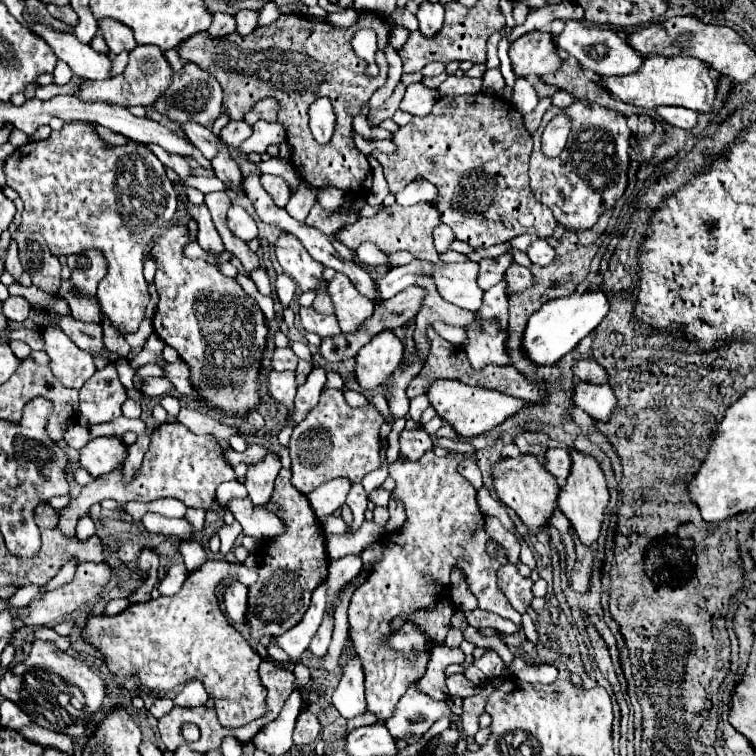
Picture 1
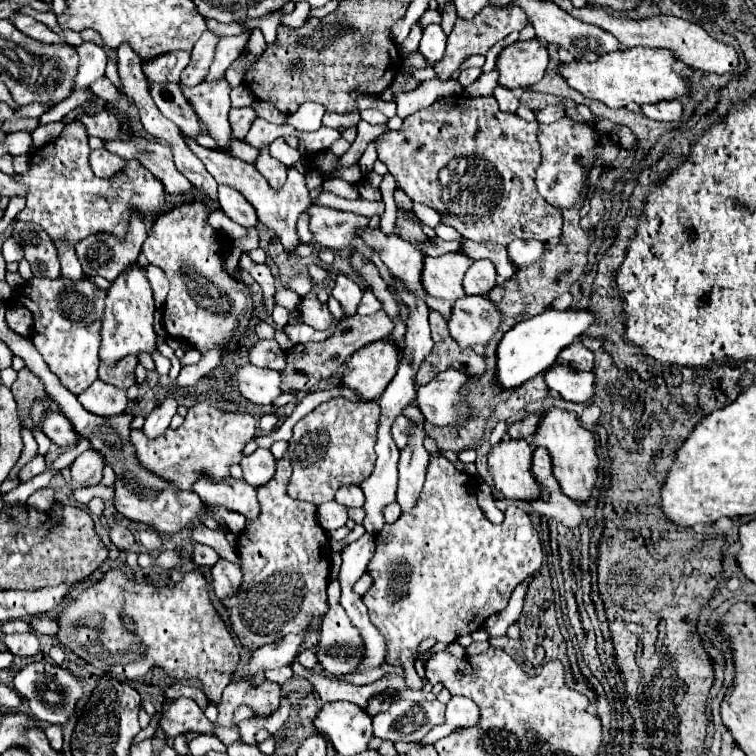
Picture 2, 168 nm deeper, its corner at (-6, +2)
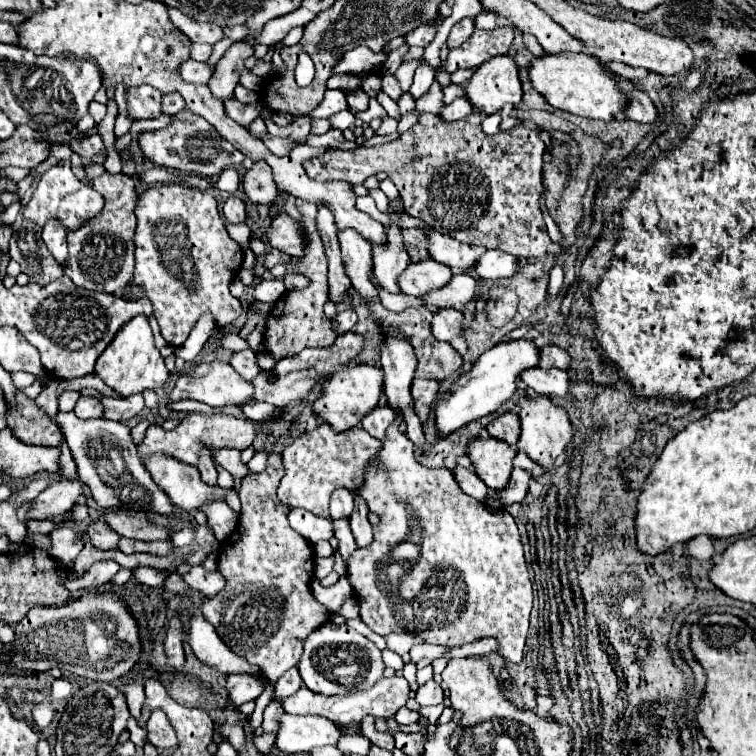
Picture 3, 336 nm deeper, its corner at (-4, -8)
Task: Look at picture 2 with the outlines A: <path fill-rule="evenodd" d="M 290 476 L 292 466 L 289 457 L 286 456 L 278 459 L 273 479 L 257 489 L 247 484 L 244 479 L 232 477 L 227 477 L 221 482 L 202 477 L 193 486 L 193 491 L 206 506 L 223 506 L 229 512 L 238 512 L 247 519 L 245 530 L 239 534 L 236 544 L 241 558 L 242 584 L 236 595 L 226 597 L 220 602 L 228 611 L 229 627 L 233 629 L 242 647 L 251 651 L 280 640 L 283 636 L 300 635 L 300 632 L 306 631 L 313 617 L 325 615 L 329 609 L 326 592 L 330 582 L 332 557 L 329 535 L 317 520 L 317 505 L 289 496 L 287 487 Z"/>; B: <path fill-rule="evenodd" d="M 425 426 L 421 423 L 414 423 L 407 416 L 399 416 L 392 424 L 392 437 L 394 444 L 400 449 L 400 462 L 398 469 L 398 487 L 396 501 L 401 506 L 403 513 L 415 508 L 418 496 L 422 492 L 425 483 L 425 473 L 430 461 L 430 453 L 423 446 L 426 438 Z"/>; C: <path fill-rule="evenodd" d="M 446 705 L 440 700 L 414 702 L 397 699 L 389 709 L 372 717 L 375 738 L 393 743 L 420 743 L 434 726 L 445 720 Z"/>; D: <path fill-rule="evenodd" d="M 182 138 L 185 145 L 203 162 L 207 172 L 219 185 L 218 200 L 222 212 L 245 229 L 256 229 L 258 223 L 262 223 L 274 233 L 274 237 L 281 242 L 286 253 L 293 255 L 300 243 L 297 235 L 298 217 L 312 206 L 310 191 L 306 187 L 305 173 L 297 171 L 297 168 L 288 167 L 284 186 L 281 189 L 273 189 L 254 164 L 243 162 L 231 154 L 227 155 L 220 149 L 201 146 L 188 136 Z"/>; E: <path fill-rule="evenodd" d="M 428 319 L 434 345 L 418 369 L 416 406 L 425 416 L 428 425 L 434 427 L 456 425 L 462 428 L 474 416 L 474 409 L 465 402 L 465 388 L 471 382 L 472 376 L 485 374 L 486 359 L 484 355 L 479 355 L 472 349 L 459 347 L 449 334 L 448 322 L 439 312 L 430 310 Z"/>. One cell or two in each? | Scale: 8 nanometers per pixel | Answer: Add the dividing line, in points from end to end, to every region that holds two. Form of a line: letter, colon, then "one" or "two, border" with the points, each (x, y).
A: two, border (256, 489), (260, 512), (255, 519), (247, 521)
B: two, border (414, 423), (408, 431), (407, 442), (400, 449)
C: one
D: two, border (219, 185), (228, 185), (236, 189), (252, 207), (258, 222)
E: two, border (471, 376), (462, 371), (447, 368), (427, 383), (418, 386)

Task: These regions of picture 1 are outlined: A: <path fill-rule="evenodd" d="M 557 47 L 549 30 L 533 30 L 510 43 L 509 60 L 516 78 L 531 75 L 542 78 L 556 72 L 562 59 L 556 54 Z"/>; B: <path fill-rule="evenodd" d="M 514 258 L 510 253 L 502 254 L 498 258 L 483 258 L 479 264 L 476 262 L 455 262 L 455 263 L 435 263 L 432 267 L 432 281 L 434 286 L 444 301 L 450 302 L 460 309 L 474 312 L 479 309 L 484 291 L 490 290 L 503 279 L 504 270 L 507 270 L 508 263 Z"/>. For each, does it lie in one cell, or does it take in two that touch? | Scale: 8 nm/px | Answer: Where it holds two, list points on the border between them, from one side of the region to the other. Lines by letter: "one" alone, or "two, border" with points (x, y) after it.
A: one
B: two, border (478, 264), (475, 280), (478, 287), (483, 291)

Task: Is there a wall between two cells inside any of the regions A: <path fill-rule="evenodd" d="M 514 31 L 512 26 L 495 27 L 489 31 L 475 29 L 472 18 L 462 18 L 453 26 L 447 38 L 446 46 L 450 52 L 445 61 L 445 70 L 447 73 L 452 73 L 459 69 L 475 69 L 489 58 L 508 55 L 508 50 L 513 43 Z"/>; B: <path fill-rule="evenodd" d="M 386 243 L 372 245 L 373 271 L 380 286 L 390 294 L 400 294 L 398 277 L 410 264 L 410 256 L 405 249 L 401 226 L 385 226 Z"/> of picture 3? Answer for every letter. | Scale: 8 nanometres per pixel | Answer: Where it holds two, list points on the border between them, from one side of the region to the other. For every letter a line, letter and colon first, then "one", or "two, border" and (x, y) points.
A: two, border (476, 29), (461, 45), (450, 51)
B: one

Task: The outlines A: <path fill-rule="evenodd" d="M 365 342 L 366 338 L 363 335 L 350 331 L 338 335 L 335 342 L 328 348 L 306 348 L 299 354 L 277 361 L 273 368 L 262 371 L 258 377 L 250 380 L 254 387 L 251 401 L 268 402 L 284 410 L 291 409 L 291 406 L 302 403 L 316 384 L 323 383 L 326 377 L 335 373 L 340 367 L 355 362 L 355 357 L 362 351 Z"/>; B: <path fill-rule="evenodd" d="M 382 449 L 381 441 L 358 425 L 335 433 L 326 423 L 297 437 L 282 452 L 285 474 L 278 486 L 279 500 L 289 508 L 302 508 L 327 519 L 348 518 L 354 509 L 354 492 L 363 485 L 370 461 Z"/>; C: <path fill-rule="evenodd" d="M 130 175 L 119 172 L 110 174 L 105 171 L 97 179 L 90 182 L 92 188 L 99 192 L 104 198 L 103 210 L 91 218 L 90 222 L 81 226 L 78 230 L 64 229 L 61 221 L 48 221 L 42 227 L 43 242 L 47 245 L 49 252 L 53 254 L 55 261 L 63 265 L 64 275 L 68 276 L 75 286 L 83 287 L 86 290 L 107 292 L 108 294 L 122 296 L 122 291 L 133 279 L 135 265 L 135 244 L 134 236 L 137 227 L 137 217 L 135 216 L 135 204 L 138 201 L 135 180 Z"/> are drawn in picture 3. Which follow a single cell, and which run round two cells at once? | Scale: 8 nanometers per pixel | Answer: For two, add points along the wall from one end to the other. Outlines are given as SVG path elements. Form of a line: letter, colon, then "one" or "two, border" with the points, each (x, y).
A: one
B: two, border (353, 493), (347, 488), (340, 487), (330, 494), (330, 518)
C: two, border (68, 231), (65, 236), (67, 254), (63, 265)

